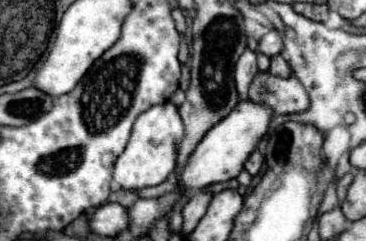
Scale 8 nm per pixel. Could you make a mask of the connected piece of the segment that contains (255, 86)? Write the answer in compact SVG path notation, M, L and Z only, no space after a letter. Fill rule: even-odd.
M256 74L250 88L250 100L268 104L274 114L302 112L310 104L310 98L298 78L280 78L272 74Z

